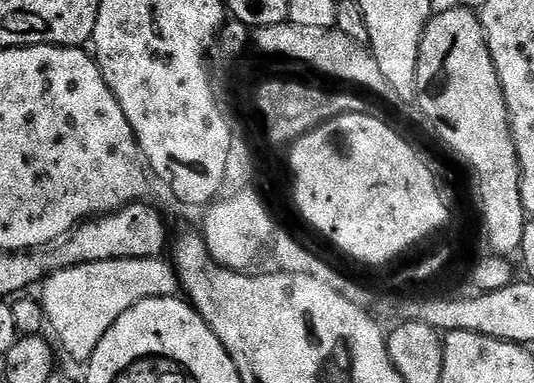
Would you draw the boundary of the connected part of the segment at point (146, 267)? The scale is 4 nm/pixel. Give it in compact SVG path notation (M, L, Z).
M126 258L125 260L101 260L70 266L48 274L41 283L41 301L47 317L49 330L59 341L58 349L68 354L75 362L91 361L101 336L141 300L150 298L174 298L177 294L177 279L174 269L166 261L153 258Z

